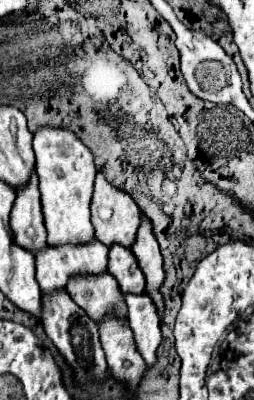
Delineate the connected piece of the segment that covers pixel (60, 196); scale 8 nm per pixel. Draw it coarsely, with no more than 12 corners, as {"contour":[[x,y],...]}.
{"contour":[[74,131],[32,145],[48,243],[86,243],[96,175]]}

